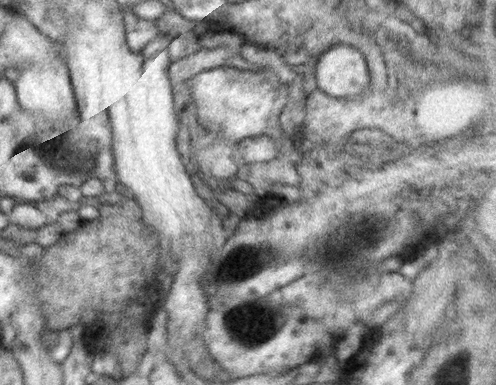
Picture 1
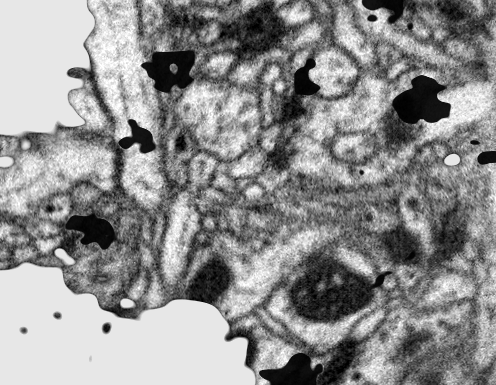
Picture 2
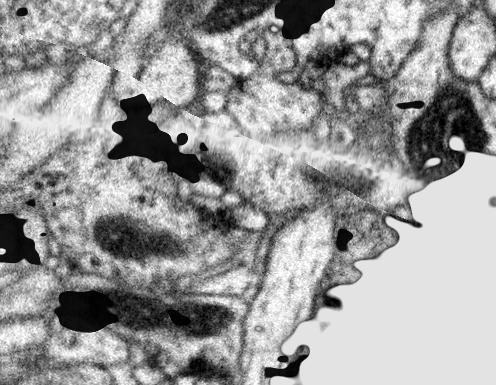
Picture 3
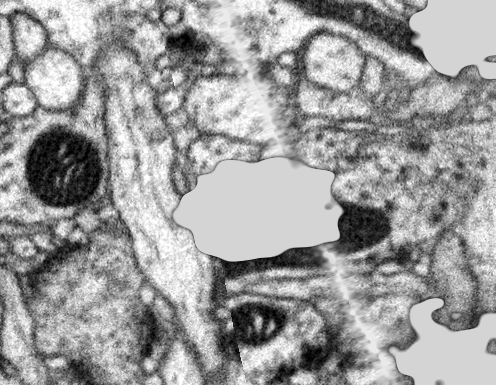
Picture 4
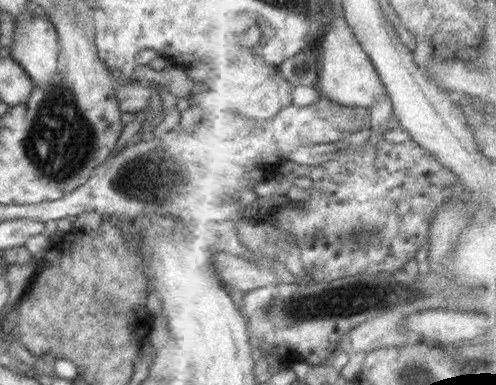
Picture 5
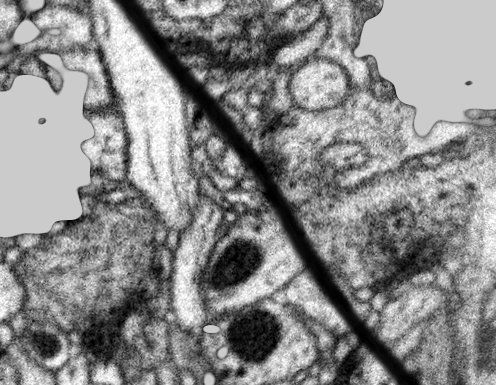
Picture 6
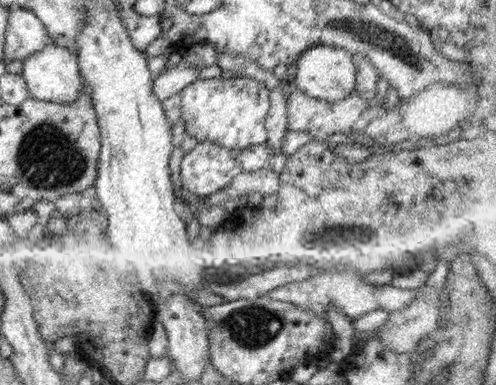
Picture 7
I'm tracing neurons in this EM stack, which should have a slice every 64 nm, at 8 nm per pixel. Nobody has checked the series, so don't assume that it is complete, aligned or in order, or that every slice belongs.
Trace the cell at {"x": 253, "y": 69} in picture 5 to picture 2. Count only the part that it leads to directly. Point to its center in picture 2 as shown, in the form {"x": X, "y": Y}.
{"x": 226, "y": 120}

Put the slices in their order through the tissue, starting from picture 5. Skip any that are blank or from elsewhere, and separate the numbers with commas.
5, 3, 4, 7, 1, 6, 2

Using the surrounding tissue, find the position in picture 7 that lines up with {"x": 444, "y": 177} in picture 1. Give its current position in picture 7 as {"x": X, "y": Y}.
{"x": 425, "y": 188}

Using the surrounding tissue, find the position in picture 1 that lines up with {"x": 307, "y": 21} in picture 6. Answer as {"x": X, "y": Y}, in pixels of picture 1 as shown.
{"x": 330, "y": 5}

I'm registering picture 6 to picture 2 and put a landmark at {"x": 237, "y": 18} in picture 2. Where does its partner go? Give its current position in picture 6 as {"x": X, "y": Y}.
{"x": 222, "y": 27}

